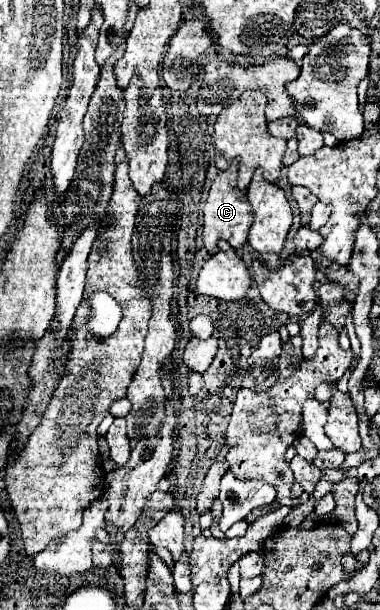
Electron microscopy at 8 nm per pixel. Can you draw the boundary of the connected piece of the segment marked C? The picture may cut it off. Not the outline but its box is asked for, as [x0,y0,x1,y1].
[204,168,252,254]

